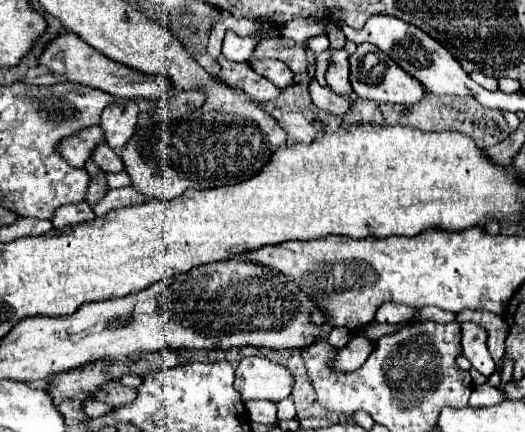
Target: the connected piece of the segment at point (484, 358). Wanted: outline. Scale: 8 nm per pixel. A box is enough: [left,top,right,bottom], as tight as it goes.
[462,323,496,375]

